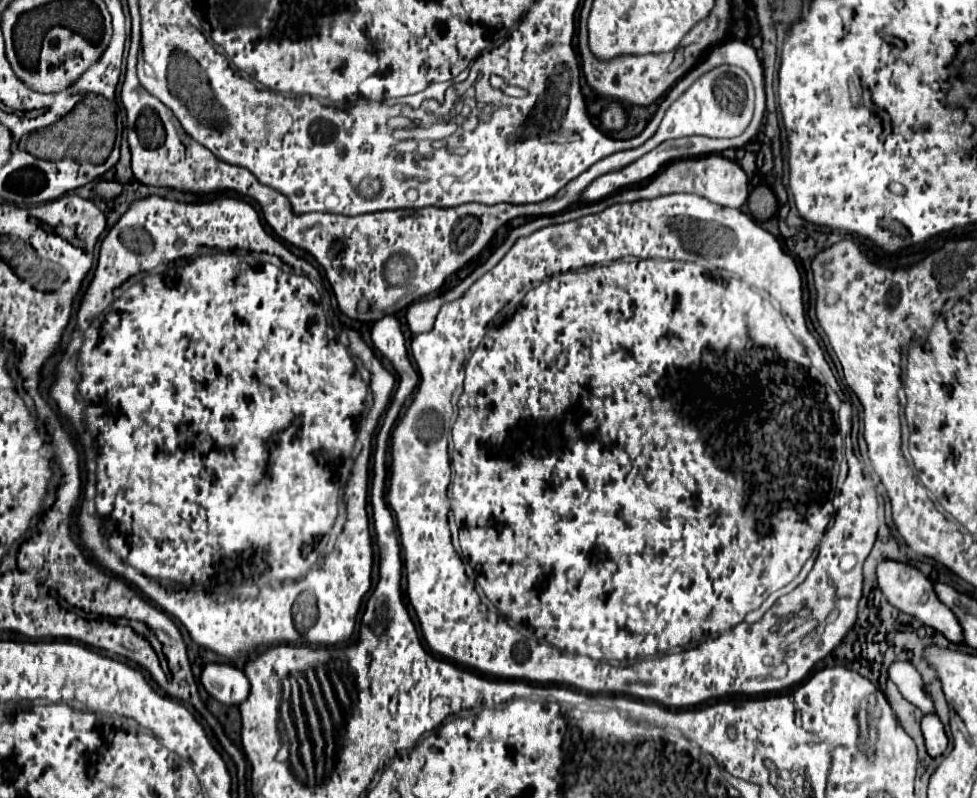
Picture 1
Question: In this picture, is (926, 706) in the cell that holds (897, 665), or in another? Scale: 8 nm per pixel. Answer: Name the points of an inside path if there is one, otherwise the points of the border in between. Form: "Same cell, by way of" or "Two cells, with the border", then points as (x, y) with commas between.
Same cell, by way of (908, 686)

